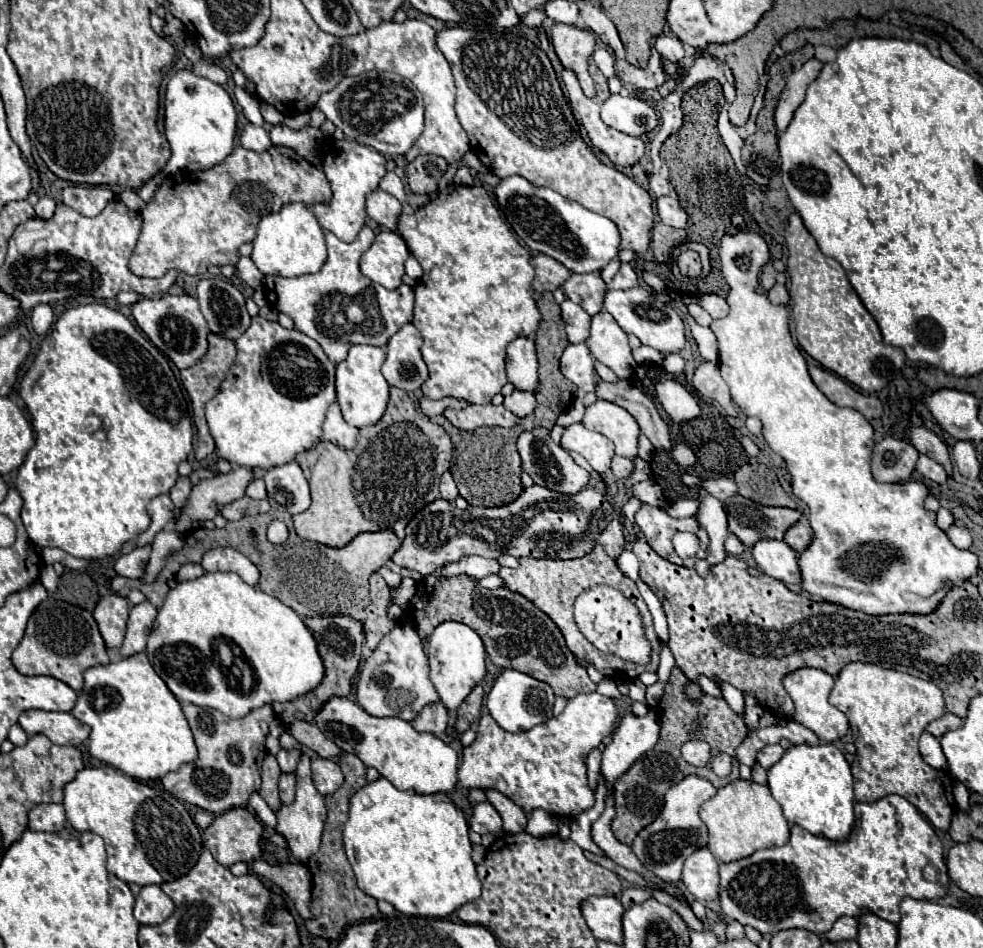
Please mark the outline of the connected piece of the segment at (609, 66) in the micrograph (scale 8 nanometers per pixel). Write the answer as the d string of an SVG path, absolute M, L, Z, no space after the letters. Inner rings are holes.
M597 48L595 54L593 54L593 62L599 66L599 70L603 72L605 78L615 76L615 68L613 68L615 58L611 56L611 52L607 52L607 50L603 50L603 48Z

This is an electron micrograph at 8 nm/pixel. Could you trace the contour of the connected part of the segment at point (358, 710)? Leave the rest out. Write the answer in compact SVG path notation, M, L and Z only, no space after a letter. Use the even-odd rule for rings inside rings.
M331 698L315 716L313 724L343 752L359 756L365 766L375 768L399 790L413 790L415 794L449 794L457 786L459 754L435 734L417 732L411 722L401 718L375 718L349 698Z

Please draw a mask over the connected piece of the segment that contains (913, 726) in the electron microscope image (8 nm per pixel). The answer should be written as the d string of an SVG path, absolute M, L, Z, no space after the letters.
M853 662L847 664L841 674L835 678L835 686L831 690L829 702L839 708L851 724L857 756L851 766L855 778L855 798L857 802L875 802L889 794L899 794L909 800L919 812L937 828L947 832L951 824L951 814L955 812L955 800L951 796L951 776L943 770L935 770L923 762L921 754L917 752L917 740L927 728L929 722L941 718L945 714L945 702L941 690L933 682L925 682L911 674L903 674L897 670L885 670L871 664Z

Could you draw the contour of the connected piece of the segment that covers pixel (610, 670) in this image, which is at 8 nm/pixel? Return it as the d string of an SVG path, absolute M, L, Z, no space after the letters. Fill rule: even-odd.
M595 546L595 550L583 558L575 558L575 560L537 560L537 558L519 558L519 566L517 568L501 568L499 570L499 576L503 578L503 588L511 590L511 592L517 592L521 596L525 596L527 600L531 600L537 608L545 610L547 616L553 618L553 622L557 624L557 628L563 632L565 640L567 640L567 648L574 655L576 661L583 668L587 668L589 664L595 666L603 676L607 678L613 678L613 680L619 680L619 682L631 682L635 680L639 674L643 672L655 672L657 666L659 666L659 638L653 630L653 618L651 618L651 612L647 610L639 590L637 590L637 584L633 580L629 580L619 568L617 568L617 562L613 558L609 558L605 554L605 550L601 546ZM597 584L607 584L607 586L613 586L617 590L621 590L625 596L631 598L631 602L639 608L641 612L641 618L643 618L643 628L645 628L645 634L647 638L651 640L653 644L653 660L647 664L647 666L631 666L631 662L623 662L621 658L611 658L611 654L599 654L599 650L591 644L577 630L575 626L575 620L573 620L573 614L571 614L571 606L575 602L575 598L579 596L587 588L591 586L597 586Z

